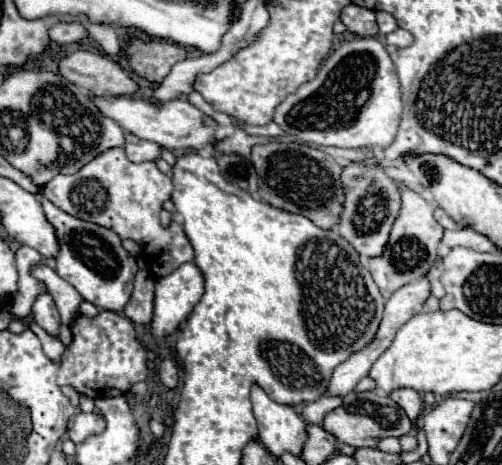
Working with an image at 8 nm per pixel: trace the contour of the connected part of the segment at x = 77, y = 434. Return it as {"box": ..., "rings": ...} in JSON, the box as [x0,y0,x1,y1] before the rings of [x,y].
{"box":[69,413,105,443],"rings":[[[77,413],[69,427],[69,439],[73,443],[81,443],[91,435],[105,431],[105,419],[101,413]]]}

